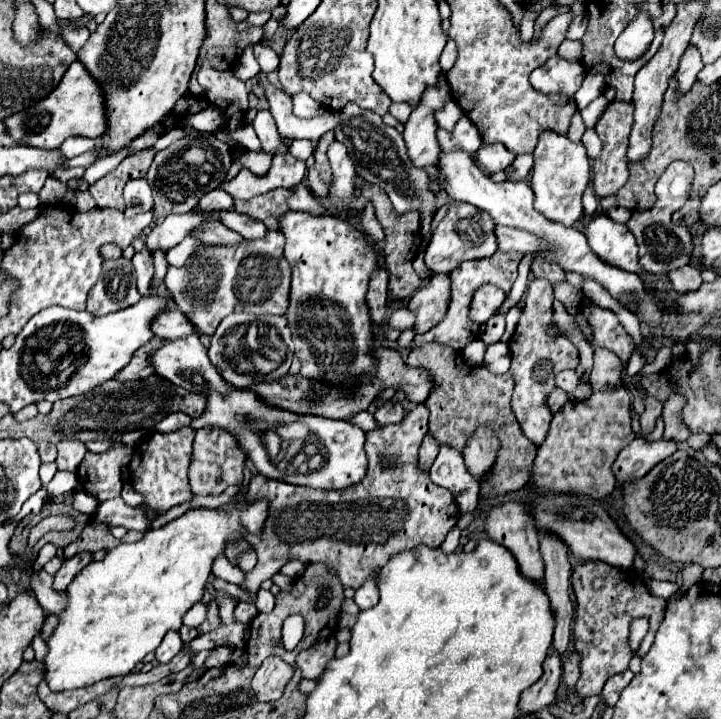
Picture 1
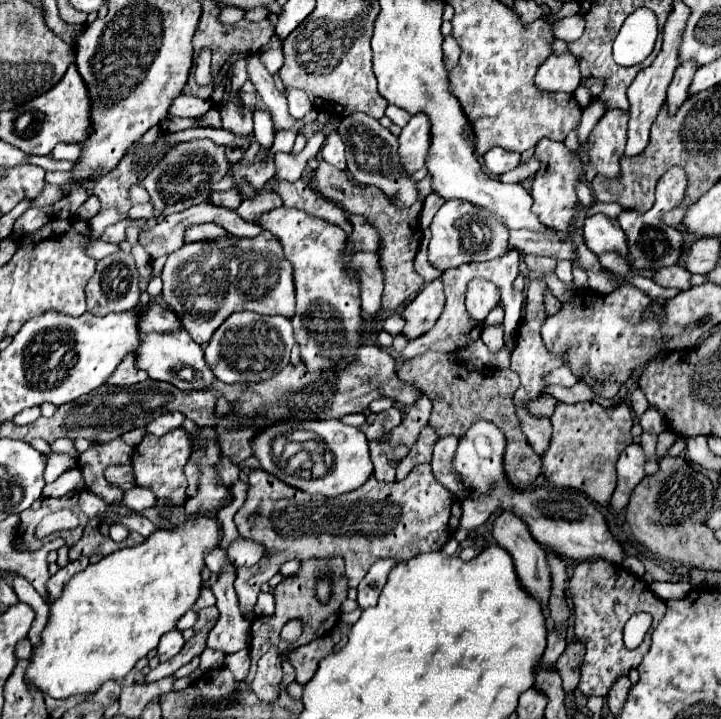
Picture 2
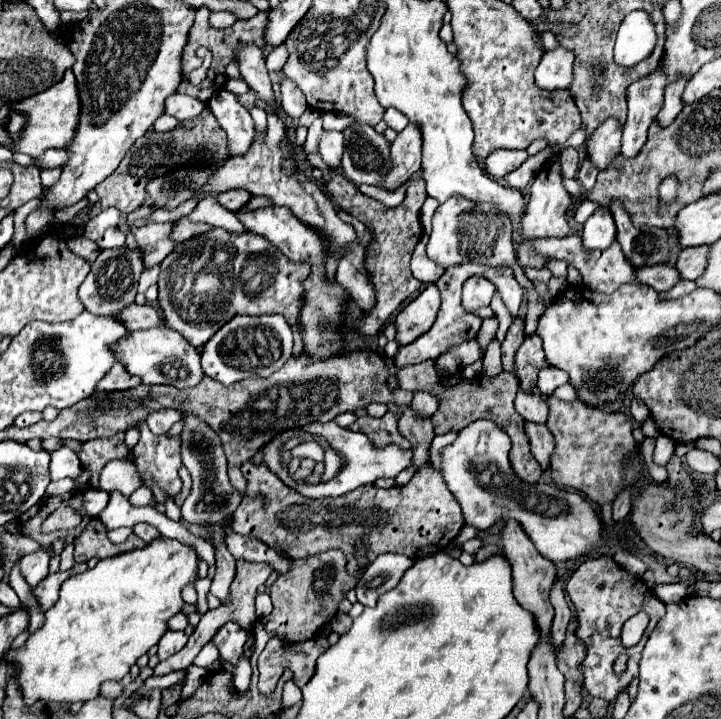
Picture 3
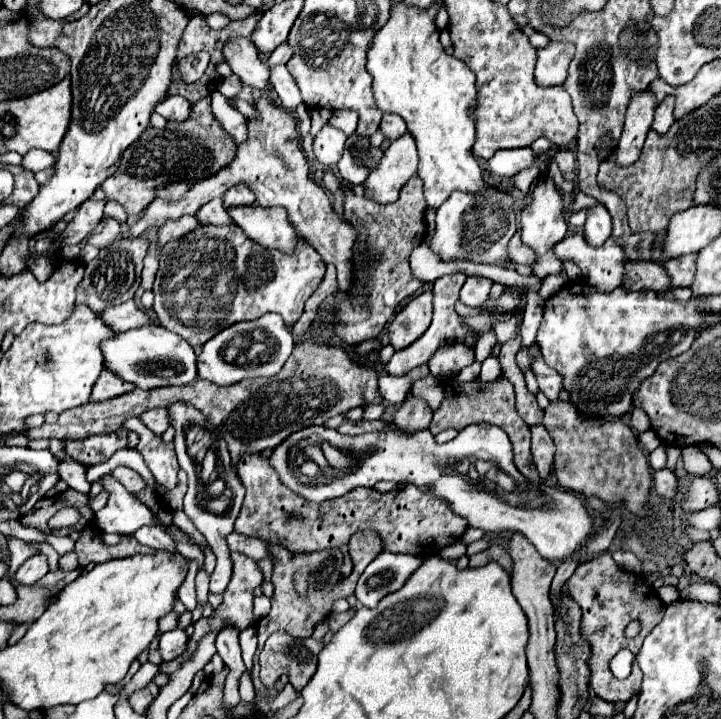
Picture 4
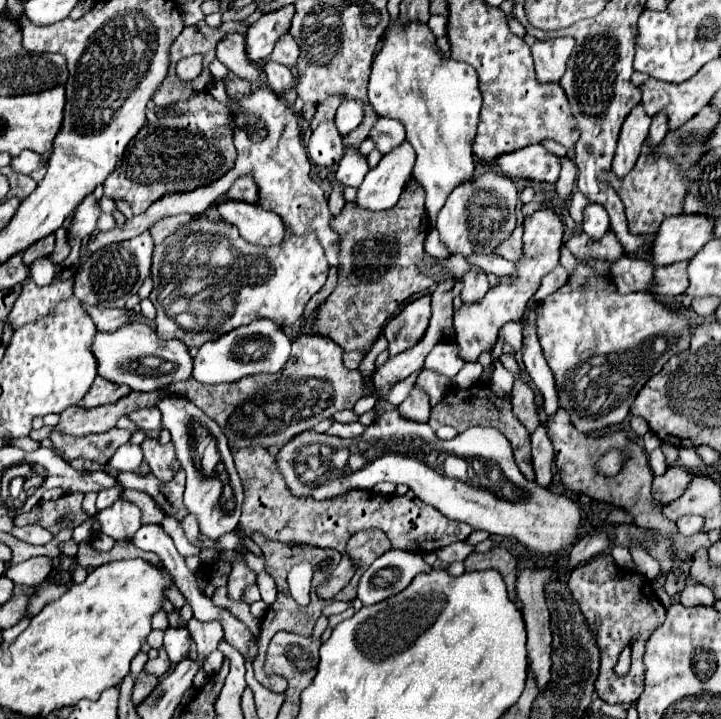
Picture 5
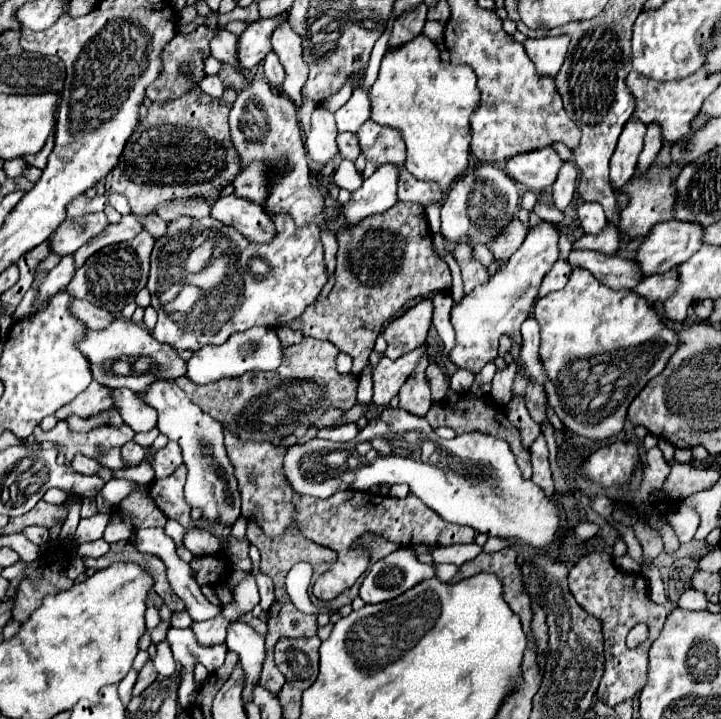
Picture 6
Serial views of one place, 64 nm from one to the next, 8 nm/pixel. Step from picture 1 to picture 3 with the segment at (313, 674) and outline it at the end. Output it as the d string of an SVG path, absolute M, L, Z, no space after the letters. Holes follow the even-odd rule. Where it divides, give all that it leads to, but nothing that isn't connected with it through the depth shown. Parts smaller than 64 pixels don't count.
M326 636L298 644L270 640L258 658L260 694L272 694L276 690L276 682L280 680L284 668L290 668L294 672L294 682L298 686L304 686L312 678L316 660L320 654L326 652L326 648L330 648Z

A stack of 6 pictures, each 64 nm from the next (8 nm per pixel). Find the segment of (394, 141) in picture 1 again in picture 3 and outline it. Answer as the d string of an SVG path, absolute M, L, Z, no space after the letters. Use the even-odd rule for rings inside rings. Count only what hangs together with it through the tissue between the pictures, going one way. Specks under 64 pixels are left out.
M354 122L344 134L342 172L354 184L378 186L392 168L390 142L368 122Z

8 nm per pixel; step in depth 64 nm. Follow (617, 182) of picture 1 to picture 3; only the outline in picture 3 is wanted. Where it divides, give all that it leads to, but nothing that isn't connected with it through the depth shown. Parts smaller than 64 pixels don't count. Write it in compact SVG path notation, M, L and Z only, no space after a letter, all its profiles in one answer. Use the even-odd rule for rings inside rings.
M606 118L588 138L586 150L590 162L598 168L604 170L612 164L612 160L620 154L622 146L622 124L618 118Z

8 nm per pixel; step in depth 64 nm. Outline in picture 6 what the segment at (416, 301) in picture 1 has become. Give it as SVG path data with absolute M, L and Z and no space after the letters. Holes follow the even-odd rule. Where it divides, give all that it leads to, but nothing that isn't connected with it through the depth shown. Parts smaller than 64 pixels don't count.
M424 298L386 326L384 330L388 342L386 356L398 358L414 350L418 344L424 344L430 324L432 324L432 298Z

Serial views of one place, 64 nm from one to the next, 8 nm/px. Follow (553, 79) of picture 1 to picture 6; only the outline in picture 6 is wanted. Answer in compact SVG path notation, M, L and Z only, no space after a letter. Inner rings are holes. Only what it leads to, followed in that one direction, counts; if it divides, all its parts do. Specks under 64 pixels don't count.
M556 36L556 38L538 38L538 40L526 40L524 48L534 62L540 76L556 78L560 72L560 66L564 64L566 52L568 52L568 36Z

